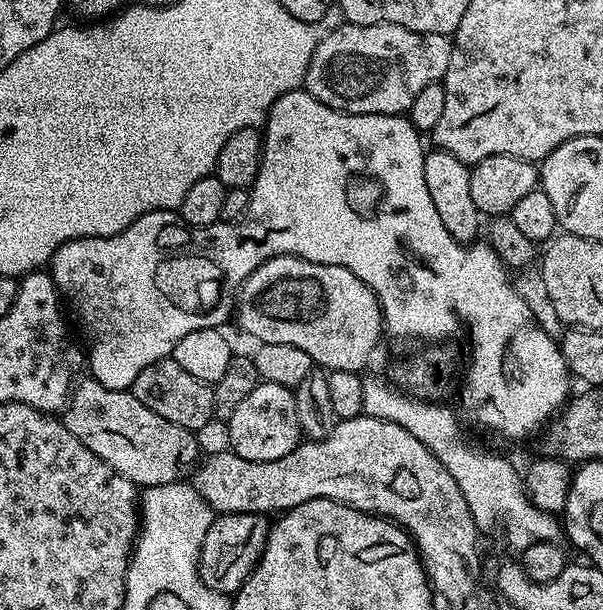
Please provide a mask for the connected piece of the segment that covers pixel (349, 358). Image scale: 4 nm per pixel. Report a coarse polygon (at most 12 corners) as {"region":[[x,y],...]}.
{"region":[[268,259],[236,321],[255,342],[362,373],[382,304],[352,271]]}

